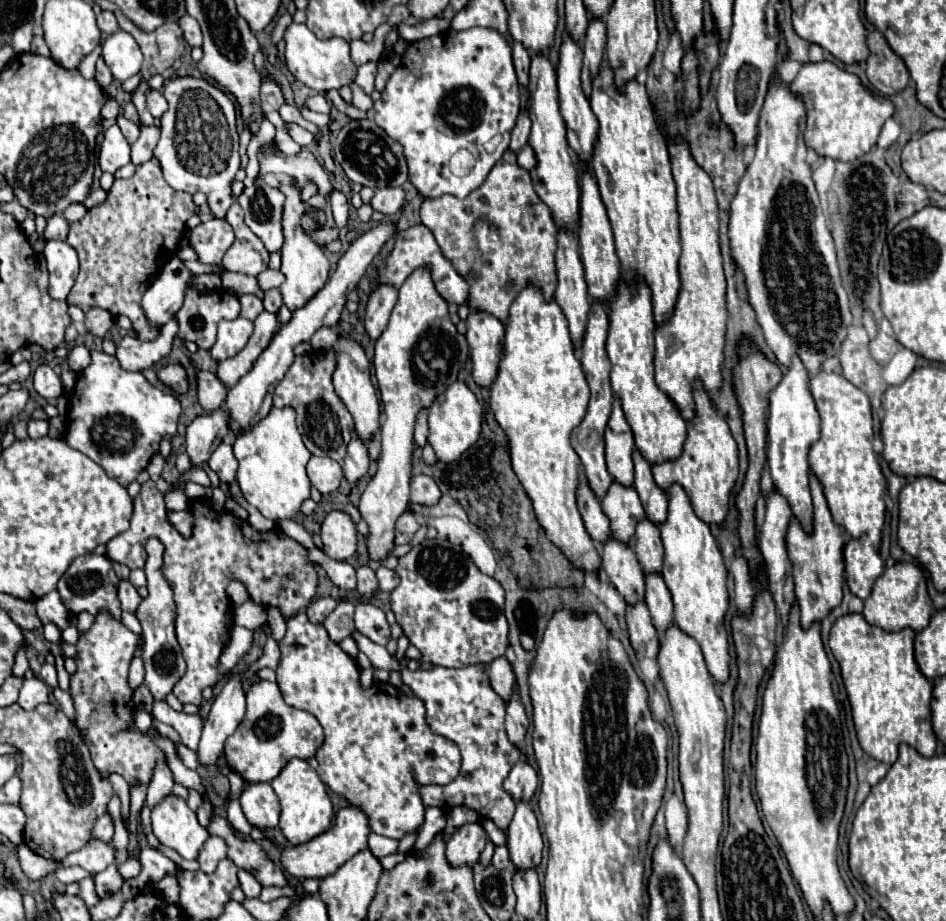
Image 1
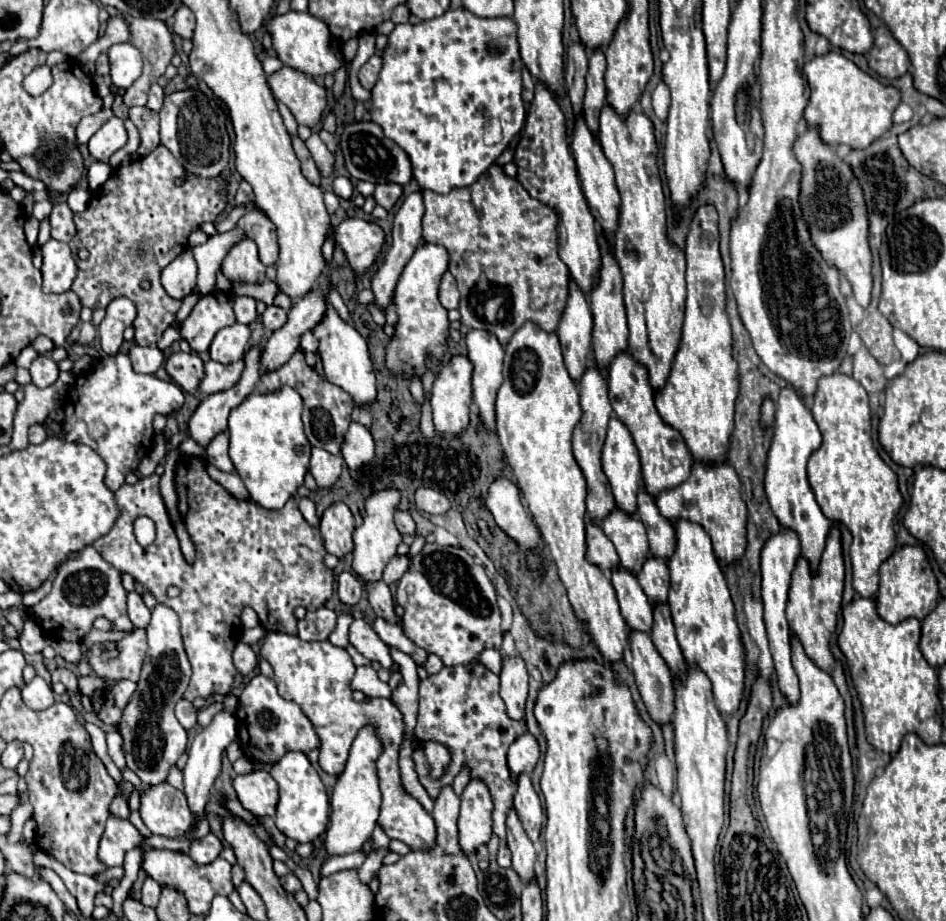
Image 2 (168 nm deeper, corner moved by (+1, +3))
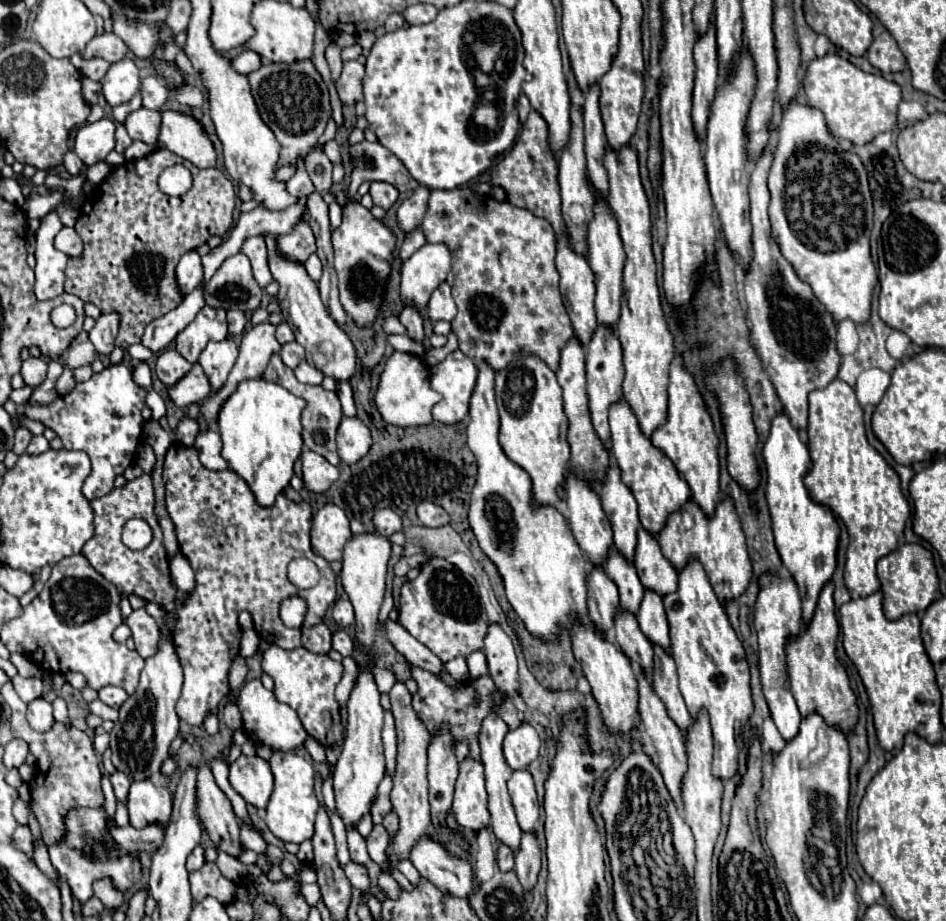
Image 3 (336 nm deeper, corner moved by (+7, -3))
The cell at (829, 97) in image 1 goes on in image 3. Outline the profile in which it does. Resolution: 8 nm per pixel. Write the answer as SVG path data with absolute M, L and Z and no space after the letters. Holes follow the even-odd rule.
M827 54L823 58L813 60L807 66L803 90L807 98L807 106L817 108L825 114L829 132L835 138L845 138L855 146L863 146L871 142L877 134L893 130L897 122L897 106L901 102L901 88L895 82L889 82L883 76L873 76L849 60L843 60L837 54ZM889 88L889 96L887 96ZM885 102L893 102L893 112L885 106Z

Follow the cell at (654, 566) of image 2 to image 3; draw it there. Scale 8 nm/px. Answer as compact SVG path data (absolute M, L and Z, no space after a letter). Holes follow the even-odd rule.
M645 590L645 596L637 610L637 620L639 620L639 628L653 644L661 644L667 652L671 652L669 624L663 610L663 598L657 592Z

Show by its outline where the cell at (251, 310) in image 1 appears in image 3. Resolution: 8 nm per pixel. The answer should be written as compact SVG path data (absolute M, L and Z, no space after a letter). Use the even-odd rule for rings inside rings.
M229 310L227 312L227 324L229 324L229 334L231 336L239 336L245 332L245 324L247 324L247 316L243 310Z

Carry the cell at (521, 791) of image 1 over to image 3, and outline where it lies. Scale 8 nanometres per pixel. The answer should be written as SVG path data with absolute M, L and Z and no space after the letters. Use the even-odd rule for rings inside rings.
M523 722L517 730L507 732L503 754L511 770L525 770L539 754L539 736L535 728Z

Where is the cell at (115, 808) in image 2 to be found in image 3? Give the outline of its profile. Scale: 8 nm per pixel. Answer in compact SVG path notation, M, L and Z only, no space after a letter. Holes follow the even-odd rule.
M115 772L115 774L111 774L111 784L113 784L113 790L115 790L115 798L117 798L117 802L125 802L125 798L129 796L131 780L129 780L125 774Z

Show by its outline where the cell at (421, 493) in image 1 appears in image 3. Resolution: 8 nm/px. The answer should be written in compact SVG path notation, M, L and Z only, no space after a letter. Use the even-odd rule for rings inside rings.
M427 500L417 504L417 516L419 516L421 524L425 524L429 528L445 526L449 522L449 514L441 506L437 506L433 502L427 502Z

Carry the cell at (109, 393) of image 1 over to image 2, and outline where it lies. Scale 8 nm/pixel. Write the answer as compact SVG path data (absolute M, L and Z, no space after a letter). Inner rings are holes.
M127 354L103 356L91 368L77 376L71 394L71 410L63 420L63 436L67 442L77 442L93 448L107 464L109 478L105 486L119 490L129 472L135 472L139 462L153 448L153 416L157 412L169 416L183 406L183 392L177 384L159 380L149 374L135 374Z

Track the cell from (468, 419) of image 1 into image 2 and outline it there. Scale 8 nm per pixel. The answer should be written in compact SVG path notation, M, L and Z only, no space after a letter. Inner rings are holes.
M453 356L449 362L441 364L437 378L433 382L431 406L433 406L433 422L435 430L443 436L457 436L469 426L469 406L471 406L471 374L473 364L467 356Z

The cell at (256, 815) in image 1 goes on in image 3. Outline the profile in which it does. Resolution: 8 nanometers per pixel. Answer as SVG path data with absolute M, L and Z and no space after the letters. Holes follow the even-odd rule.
M239 756L229 768L229 782L235 792L255 808L265 808L273 792L273 774L269 762L259 756Z

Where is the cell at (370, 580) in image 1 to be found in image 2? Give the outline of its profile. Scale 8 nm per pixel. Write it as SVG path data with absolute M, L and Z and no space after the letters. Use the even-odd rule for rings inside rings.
M369 582L369 584L365 584L365 592L367 592L371 608L375 610L375 614L379 618L393 622L393 624L401 624L401 618L395 614L393 596L385 582Z

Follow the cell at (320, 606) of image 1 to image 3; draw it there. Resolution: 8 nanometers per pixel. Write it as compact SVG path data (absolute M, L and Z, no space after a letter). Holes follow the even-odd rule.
M321 622L321 624L317 624L317 626L303 628L303 630L301 630L301 642L303 642L303 648L307 648L309 652L327 654L327 652L331 650L331 632L329 632L329 628Z

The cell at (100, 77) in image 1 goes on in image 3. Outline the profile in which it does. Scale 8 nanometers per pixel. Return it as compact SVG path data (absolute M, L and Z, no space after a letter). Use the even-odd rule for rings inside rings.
M75 54L69 58L71 62L73 62L73 66L81 72L81 74L85 74L85 76L89 76L91 80L95 80L95 82L101 82L103 80L103 76L107 74L107 70L109 70L109 62L105 62L103 58L91 58L91 60L83 60L81 58L81 54Z

